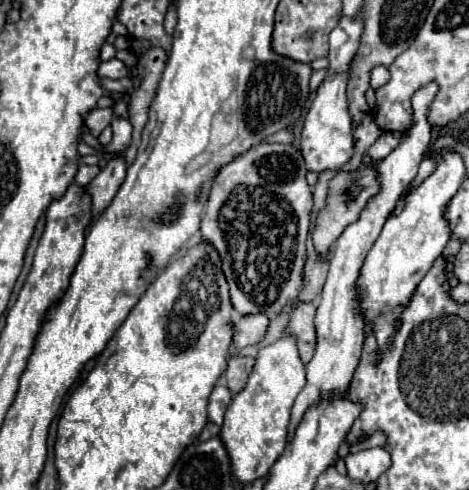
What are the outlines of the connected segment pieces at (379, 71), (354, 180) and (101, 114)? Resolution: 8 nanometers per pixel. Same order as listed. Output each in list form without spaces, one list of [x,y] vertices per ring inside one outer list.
[[[375,67],[375,69],[371,69],[371,87],[373,89],[379,89],[381,85],[385,85],[389,81],[389,71],[387,71],[387,67]]]
[[[361,165],[359,169],[353,169],[353,171],[337,171],[333,175],[333,179],[329,181],[329,191],[327,191],[325,207],[315,217],[315,229],[311,233],[313,245],[315,245],[315,253],[319,255],[321,261],[327,261],[329,259],[331,247],[339,239],[339,233],[343,233],[343,229],[347,225],[351,225],[351,223],[355,223],[359,219],[359,213],[365,209],[367,201],[375,193],[379,193],[379,173],[377,173],[375,167]]]
[[[107,107],[107,109],[93,109],[91,113],[85,115],[83,123],[89,127],[89,131],[93,135],[99,135],[105,129],[105,125],[111,123],[111,117],[113,117],[113,109],[111,107]]]

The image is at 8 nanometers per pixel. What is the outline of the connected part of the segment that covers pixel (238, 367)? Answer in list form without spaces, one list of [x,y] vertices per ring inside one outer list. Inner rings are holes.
[[[231,357],[227,363],[227,387],[231,389],[231,393],[239,393],[245,383],[247,383],[247,375],[253,369],[253,357]]]

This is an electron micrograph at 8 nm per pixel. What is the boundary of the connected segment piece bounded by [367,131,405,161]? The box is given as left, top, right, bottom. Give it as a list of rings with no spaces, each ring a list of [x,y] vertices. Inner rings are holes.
[[[384,131],[379,139],[367,149],[367,155],[369,155],[373,161],[381,161],[383,157],[387,157],[387,155],[402,142],[404,136],[405,133],[403,133],[399,139],[395,139],[391,132]]]

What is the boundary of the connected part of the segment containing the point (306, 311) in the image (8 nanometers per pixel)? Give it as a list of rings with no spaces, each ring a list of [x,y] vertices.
[[[301,303],[293,315],[291,315],[291,321],[287,325],[287,331],[289,333],[295,333],[297,335],[297,347],[299,347],[299,357],[301,361],[307,365],[315,353],[315,343],[317,343],[317,337],[315,337],[315,305],[311,303]]]

